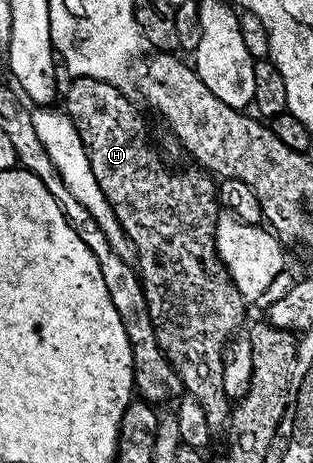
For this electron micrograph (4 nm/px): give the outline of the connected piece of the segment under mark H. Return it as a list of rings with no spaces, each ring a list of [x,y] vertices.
[[[76,78],[70,79],[71,87],[67,90],[67,106],[65,105],[65,113],[71,122],[77,128],[81,144],[85,148],[85,152],[89,156],[89,164],[93,176],[97,180],[97,184],[101,188],[101,192],[105,196],[105,200],[111,205],[111,210],[115,214],[115,219],[121,224],[121,228],[127,234],[127,241],[133,247],[134,257],[139,257],[137,261],[137,273],[139,280],[143,284],[143,295],[147,301],[147,311],[151,317],[151,322],[155,325],[155,335],[159,347],[163,349],[163,355],[167,357],[167,363],[175,370],[175,374],[181,380],[183,390],[193,399],[197,400],[197,404],[201,404],[201,408],[205,412],[205,424],[209,424],[209,432],[213,436],[219,436],[226,431],[231,425],[231,408],[232,399],[227,397],[225,388],[225,368],[223,367],[223,349],[229,339],[240,329],[239,326],[243,322],[243,306],[245,300],[241,296],[241,292],[237,289],[234,282],[227,275],[227,268],[219,258],[219,254],[215,250],[215,225],[221,217],[221,207],[219,205],[219,196],[217,193],[217,182],[212,175],[208,174],[202,168],[190,168],[191,170],[183,170],[180,174],[174,174],[173,171],[167,170],[165,163],[159,159],[157,151],[151,147],[151,142],[147,139],[147,130],[143,127],[143,118],[139,115],[139,110],[119,91],[120,87],[113,82],[105,80],[97,80],[96,78]]]

